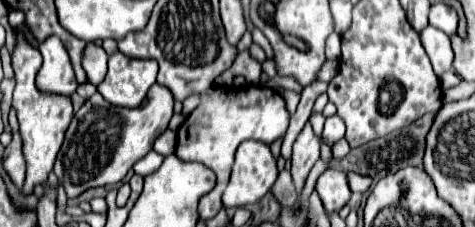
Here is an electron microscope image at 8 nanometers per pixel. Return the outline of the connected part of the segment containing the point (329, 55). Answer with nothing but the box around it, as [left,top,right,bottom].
[325,33,341,60]

